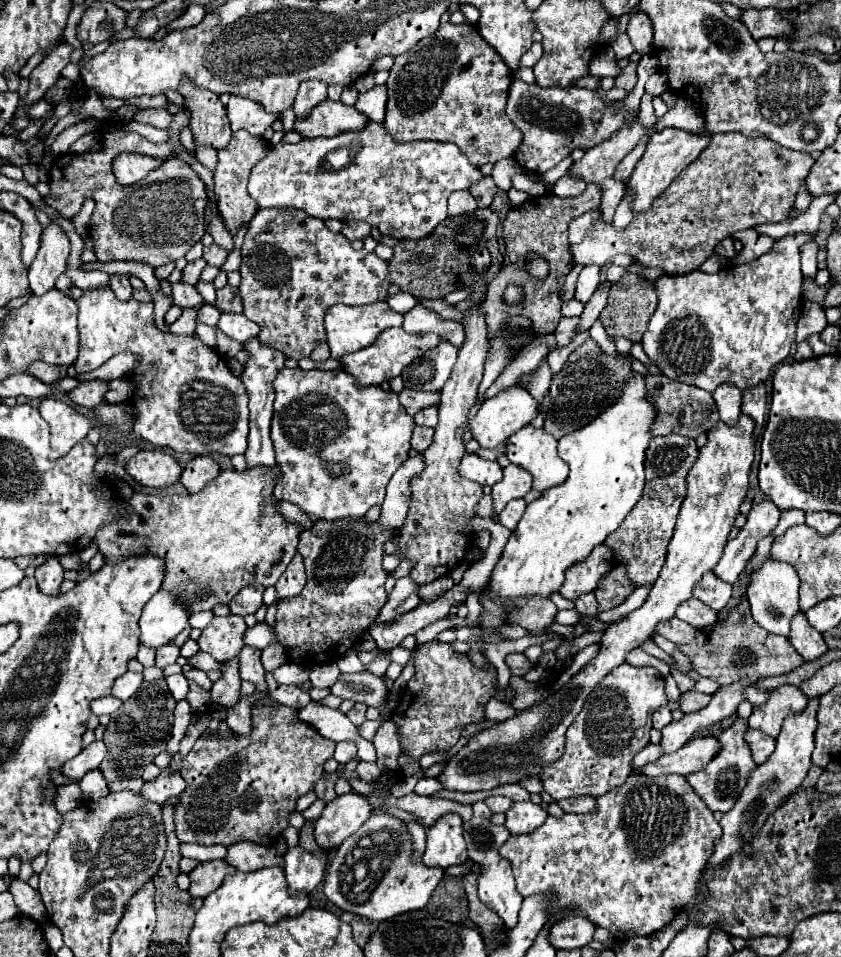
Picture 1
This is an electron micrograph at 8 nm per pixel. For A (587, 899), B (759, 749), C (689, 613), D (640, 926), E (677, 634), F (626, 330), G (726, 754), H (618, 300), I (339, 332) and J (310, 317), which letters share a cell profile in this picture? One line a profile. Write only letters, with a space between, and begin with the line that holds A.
A D
B
C
E
F H
G
I
J

